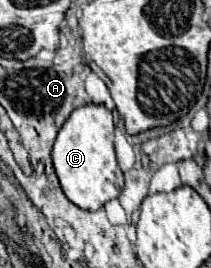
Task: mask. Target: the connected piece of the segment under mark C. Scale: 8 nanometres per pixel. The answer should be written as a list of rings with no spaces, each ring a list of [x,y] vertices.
[[[87,104],[67,118],[53,144],[51,158],[65,196],[83,210],[99,210],[123,190],[123,172],[113,150],[113,114],[105,106]]]

